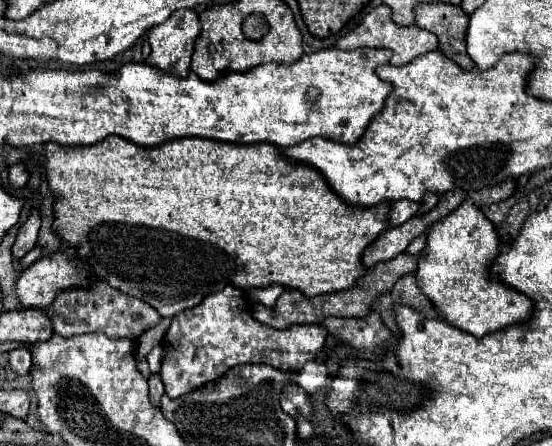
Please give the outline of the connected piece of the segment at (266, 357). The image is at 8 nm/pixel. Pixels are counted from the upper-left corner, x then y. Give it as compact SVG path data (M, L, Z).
M226 287L224 291L210 293L208 297L204 297L204 301L200 305L192 307L190 311L184 311L182 315L176 315L172 319L172 325L162 339L164 357L162 357L162 369L158 375L166 387L166 395L170 399L178 399L210 381L220 379L236 365L270 363L272 367L278 367L278 369L298 371L304 367L304 363L308 363L316 357L316 353L324 345L324 339L326 339L326 329L318 327L318 325L292 325L290 329L280 331L280 329L274 329L274 327L268 327L268 325L256 321L252 317L252 309L250 309L246 293L238 287Z

